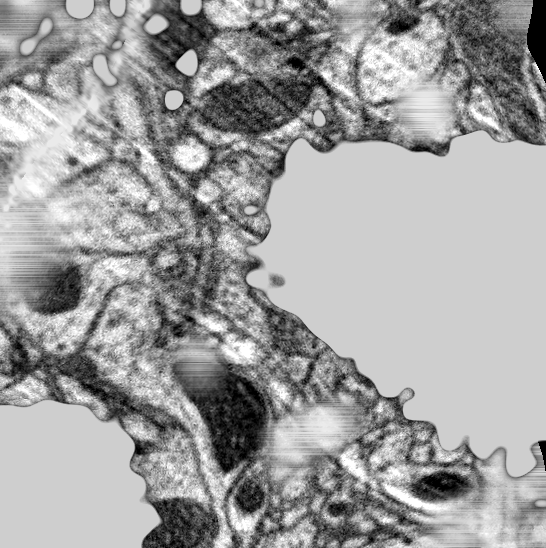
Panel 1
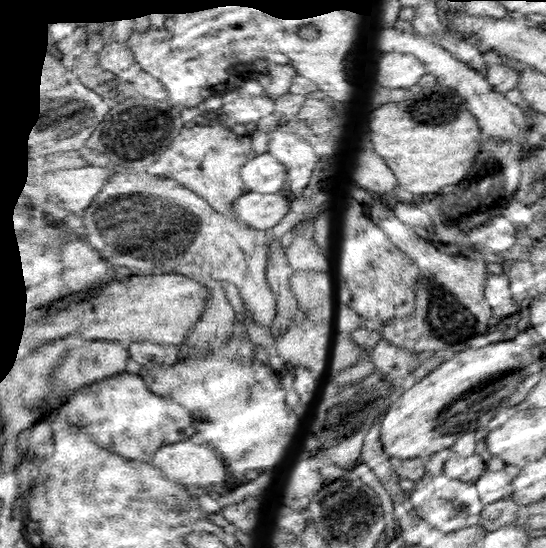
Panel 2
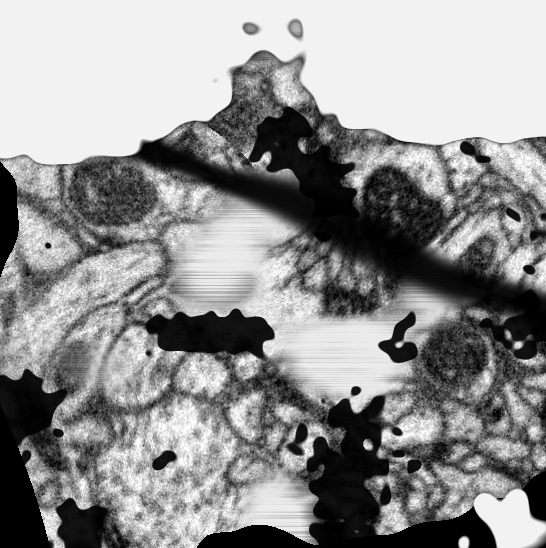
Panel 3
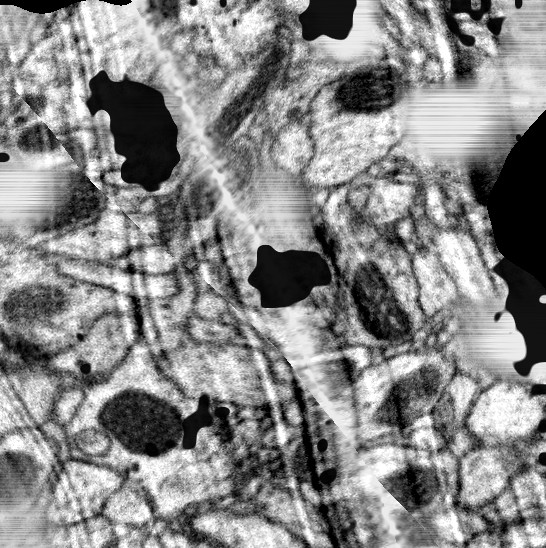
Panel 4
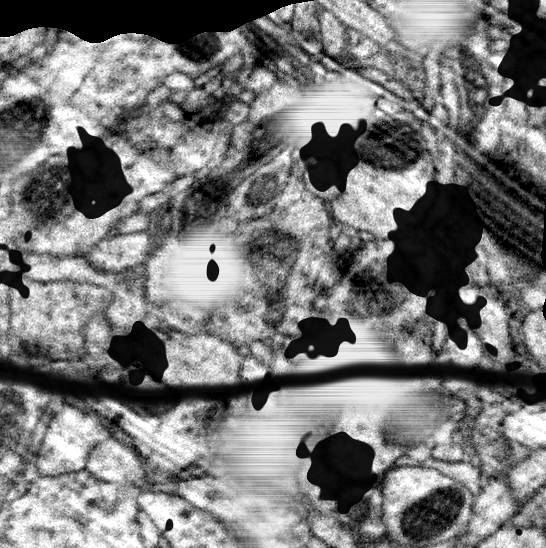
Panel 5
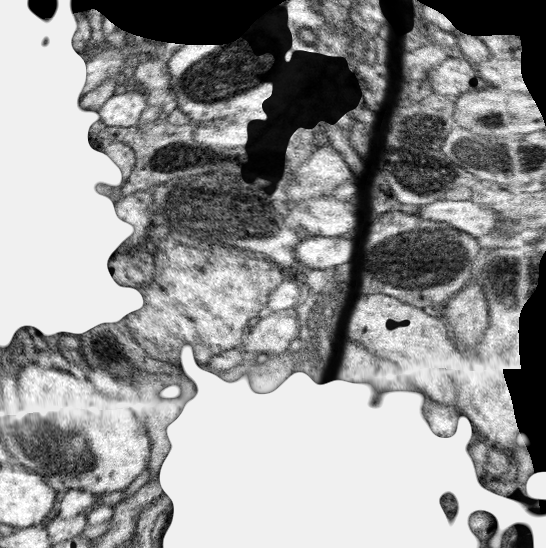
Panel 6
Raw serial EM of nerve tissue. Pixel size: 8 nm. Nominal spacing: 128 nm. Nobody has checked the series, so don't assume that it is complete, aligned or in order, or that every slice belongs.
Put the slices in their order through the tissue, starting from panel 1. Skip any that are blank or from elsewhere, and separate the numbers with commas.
1, 6, 2, 3, 4, 5

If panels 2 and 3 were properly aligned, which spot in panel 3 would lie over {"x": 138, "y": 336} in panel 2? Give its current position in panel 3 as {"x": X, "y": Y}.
{"x": 130, "y": 289}

